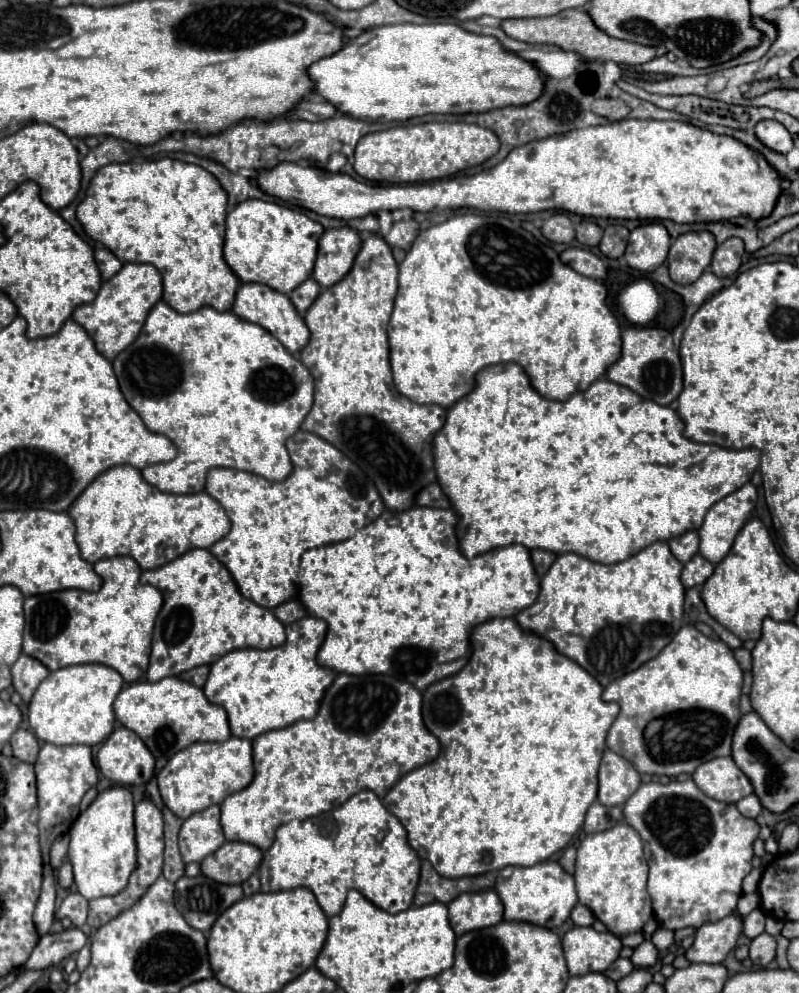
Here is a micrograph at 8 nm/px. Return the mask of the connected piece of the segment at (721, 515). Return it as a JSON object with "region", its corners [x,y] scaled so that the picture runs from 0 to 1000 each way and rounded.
{"region":[[[932,486],[885,515],[875,533],[875,557],[882,563],[900,567],[912,557],[917,543],[937,523],[945,505],[947,492],[940,486]]]}

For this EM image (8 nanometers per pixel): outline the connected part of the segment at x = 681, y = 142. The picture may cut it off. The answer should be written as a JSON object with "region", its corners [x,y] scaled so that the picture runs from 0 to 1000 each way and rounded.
{"region":[[[780,120],[772,124],[720,130],[707,136],[675,140],[645,148],[630,164],[587,178],[577,176],[522,186],[459,186],[444,182],[432,174],[379,168],[374,164],[349,164],[337,172],[324,172],[322,186],[329,194],[342,196],[362,206],[432,223],[457,219],[479,210],[492,212],[504,208],[529,215],[542,210],[554,212],[577,208],[627,215],[670,215],[695,210],[745,221],[840,221],[845,225],[892,225],[912,223],[920,219],[940,219],[947,223],[967,215],[967,208],[972,206],[972,200],[977,196],[977,178],[972,176],[972,172],[967,172],[967,168],[962,168],[962,164],[957,164],[957,158],[950,152],[912,136],[895,136],[857,122],[817,120]]]}

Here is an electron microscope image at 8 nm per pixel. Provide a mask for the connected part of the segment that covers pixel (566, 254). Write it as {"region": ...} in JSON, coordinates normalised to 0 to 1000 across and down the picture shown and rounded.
{"region":[[[712,249],[700,257],[700,261],[702,261],[702,265],[717,269],[722,275],[727,275],[732,279],[740,279],[740,281],[755,281],[757,275],[760,275],[755,263],[735,251]]]}

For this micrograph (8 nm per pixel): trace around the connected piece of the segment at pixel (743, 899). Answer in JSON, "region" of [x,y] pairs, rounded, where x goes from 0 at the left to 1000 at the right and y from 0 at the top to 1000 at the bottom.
{"region":[[[949,897],[945,899],[931,900],[926,903],[920,915],[920,921],[925,921],[927,925],[932,925],[939,919],[939,916],[946,915],[950,912],[951,903]]]}

